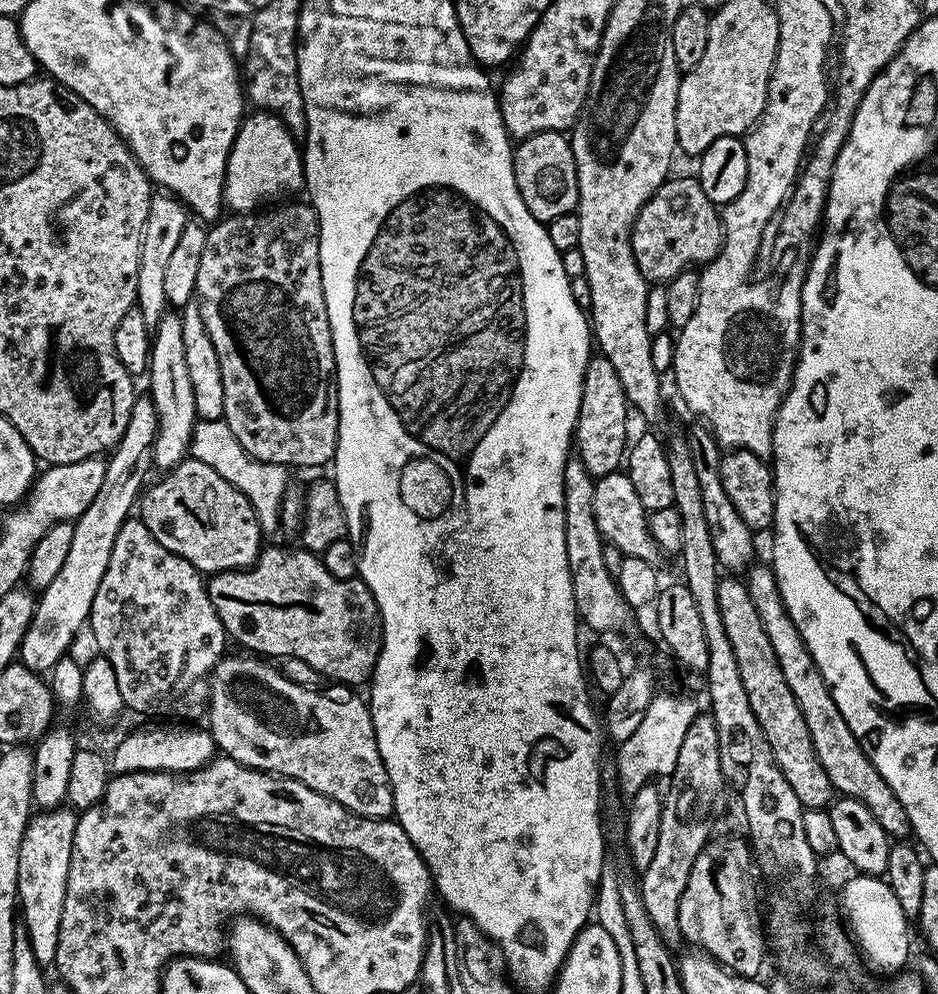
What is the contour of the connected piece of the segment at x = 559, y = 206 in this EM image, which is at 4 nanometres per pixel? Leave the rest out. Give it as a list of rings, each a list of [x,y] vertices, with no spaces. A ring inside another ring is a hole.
[[[539,132],[515,145],[512,154],[514,182],[526,210],[541,222],[575,213],[578,203],[578,170],[574,162],[572,141],[563,132]]]

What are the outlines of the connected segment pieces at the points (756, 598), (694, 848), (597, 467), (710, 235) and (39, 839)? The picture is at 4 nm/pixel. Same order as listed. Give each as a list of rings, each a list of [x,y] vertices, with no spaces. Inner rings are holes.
[[[753,563],[746,572],[746,583],[750,599],[754,601],[754,610],[758,610],[758,618],[762,618],[762,626],[766,626],[766,635],[770,637],[770,646],[774,646],[774,654],[778,654],[778,666],[782,666],[782,678],[786,686],[790,686],[790,694],[794,694],[794,702],[798,702],[798,710],[802,710],[802,718],[806,718],[806,727],[810,729],[810,742],[814,742],[814,754],[818,754],[818,762],[822,762],[822,770],[826,770],[826,778],[830,778],[833,789],[840,796],[849,796],[874,814],[874,819],[882,825],[882,830],[893,838],[904,838],[912,832],[910,818],[906,814],[906,806],[898,802],[898,794],[890,790],[890,782],[878,774],[874,762],[864,753],[864,748],[854,738],[850,726],[846,726],[846,718],[842,718],[842,710],[834,703],[832,692],[826,686],[810,650],[802,642],[802,634],[798,634],[798,626],[788,617],[786,606],[782,602],[782,594],[778,590],[776,575],[767,563]]]
[[[697,714],[694,722],[690,722],[690,730],[686,730],[686,738],[682,741],[682,750],[678,750],[678,762],[671,769],[672,785],[663,797],[664,809],[660,815],[658,826],[658,846],[654,850],[654,858],[650,866],[642,869],[638,883],[642,900],[646,902],[646,911],[650,914],[650,922],[658,930],[665,943],[676,946],[681,943],[680,927],[678,926],[678,902],[682,902],[682,894],[686,891],[686,882],[690,879],[690,870],[694,870],[694,862],[713,835],[712,823],[724,812],[724,768],[720,765],[722,749],[718,742],[718,730],[711,715]]]
[[[593,355],[588,361],[582,382],[582,402],[574,433],[575,455],[593,478],[615,472],[625,463],[626,449],[630,444],[628,412],[630,413],[630,405],[622,390],[622,382],[618,382],[614,366],[610,366],[605,356]]]
[[[695,175],[665,180],[664,185],[642,206],[632,227],[634,262],[638,262],[638,270],[649,282],[667,282],[693,266],[707,264],[719,254],[720,245],[723,243],[724,225],[718,205],[710,202],[710,198],[706,198],[706,190],[702,190],[700,181]]]
[[[72,806],[40,810],[29,819],[22,834],[16,883],[18,916],[26,928],[34,957],[42,966],[52,966],[56,963],[62,926],[62,906],[66,906],[70,858],[74,850],[74,830],[79,821],[77,809]]]

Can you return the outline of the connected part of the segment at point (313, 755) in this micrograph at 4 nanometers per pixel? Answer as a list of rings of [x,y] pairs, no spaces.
[[[225,655],[213,668],[210,677],[210,707],[206,720],[209,720],[207,723],[217,749],[248,768],[259,768],[261,772],[288,776],[291,780],[302,782],[310,786],[310,790],[318,790],[318,794],[329,796],[359,816],[391,817],[392,787],[378,750],[371,707],[360,700],[353,704],[331,700],[315,692],[315,687],[295,684],[277,665],[276,668],[272,665],[275,663],[259,655],[240,655],[244,656]]]

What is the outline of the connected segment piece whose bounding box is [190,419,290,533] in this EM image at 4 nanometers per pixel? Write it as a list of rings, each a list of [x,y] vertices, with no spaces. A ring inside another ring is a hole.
[[[197,419],[192,431],[190,456],[198,462],[206,462],[210,470],[218,470],[218,474],[222,474],[222,478],[226,478],[230,486],[234,486],[246,497],[265,533],[277,531],[280,528],[282,498],[290,483],[290,477],[288,477],[290,472],[284,465],[262,462],[251,456],[242,446],[242,442],[234,438],[234,430],[230,430],[230,426],[223,419]]]

